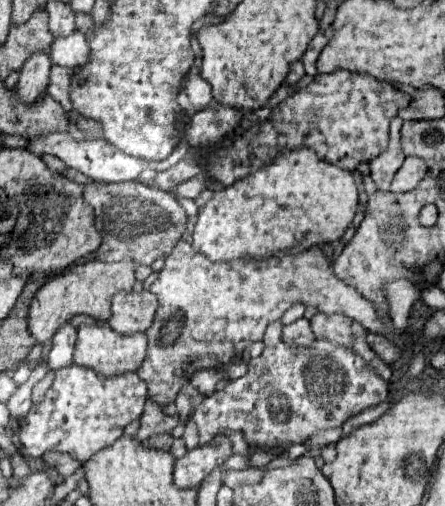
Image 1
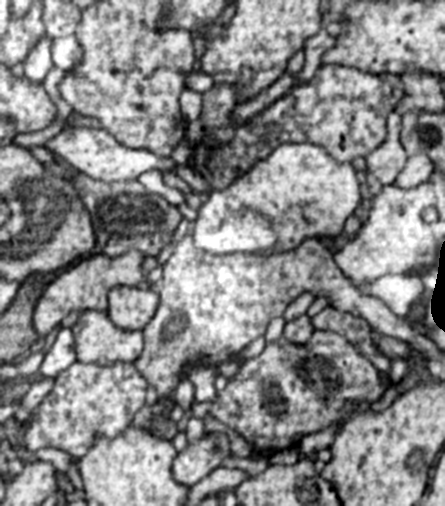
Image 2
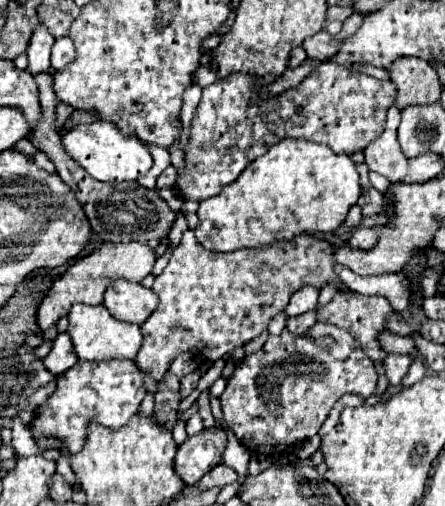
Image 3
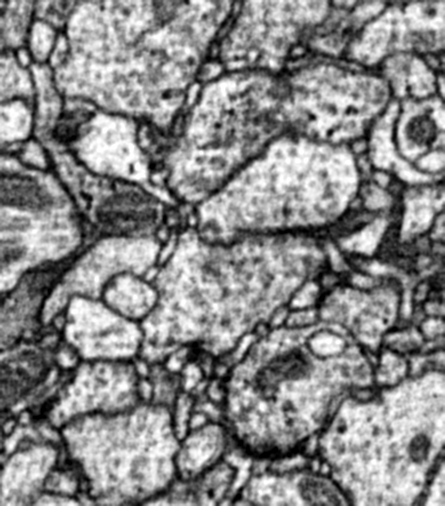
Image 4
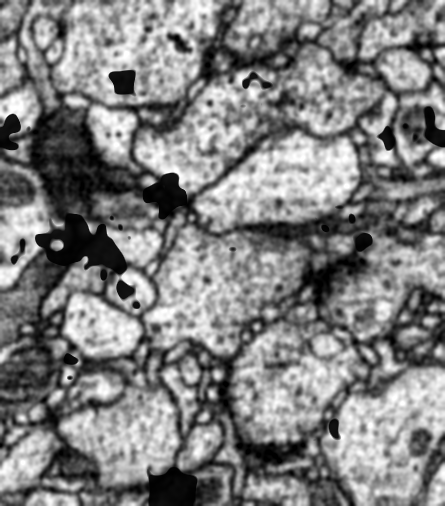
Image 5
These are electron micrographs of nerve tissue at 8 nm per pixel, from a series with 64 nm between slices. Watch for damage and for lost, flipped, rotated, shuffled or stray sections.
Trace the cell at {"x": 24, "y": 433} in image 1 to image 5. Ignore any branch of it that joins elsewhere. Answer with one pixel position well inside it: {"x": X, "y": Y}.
{"x": 101, "y": 386}

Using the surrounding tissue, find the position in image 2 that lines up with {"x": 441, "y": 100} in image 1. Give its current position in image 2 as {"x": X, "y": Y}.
{"x": 441, "y": 100}

